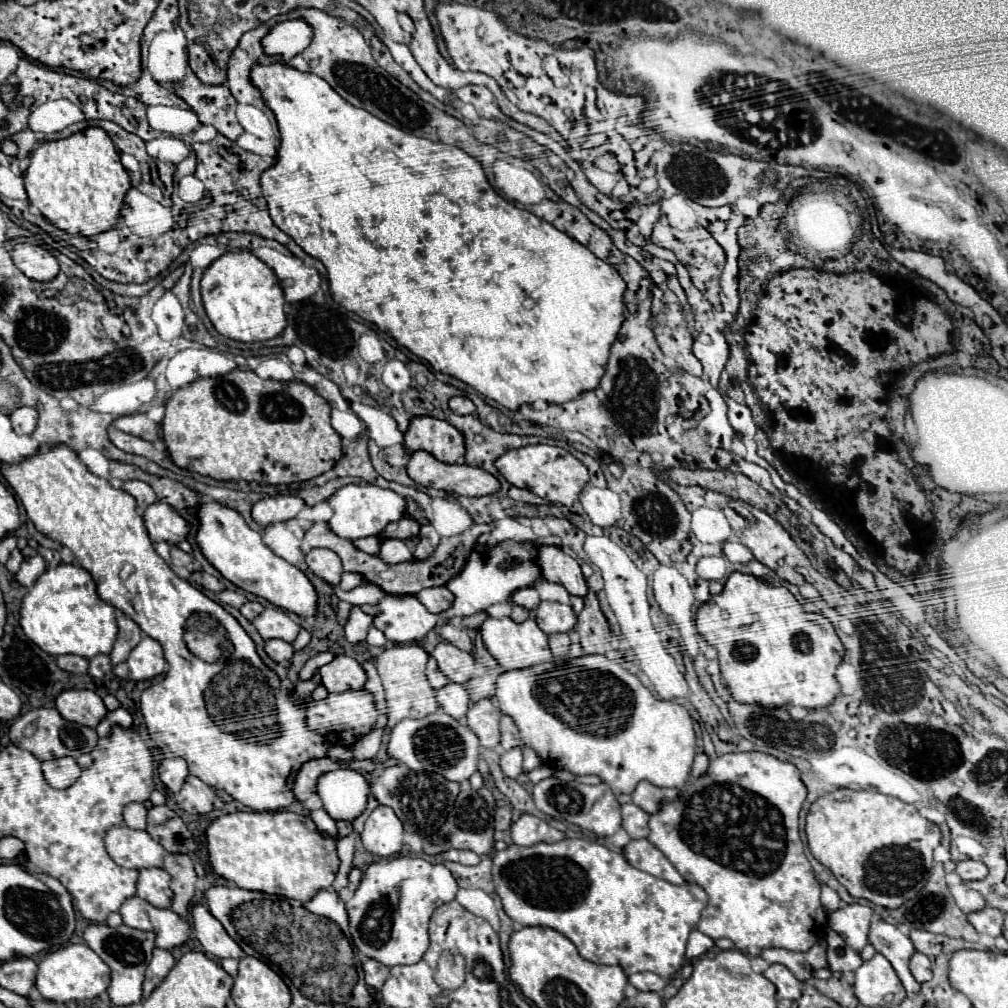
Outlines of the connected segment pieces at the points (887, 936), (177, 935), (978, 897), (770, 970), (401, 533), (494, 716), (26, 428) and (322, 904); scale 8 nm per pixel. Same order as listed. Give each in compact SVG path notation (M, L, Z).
M878 920L878 922L872 922L868 940L876 948L876 952L884 954L890 960L890 964L894 966L896 974L900 976L906 992L910 992L910 994L918 992L920 984L908 970L908 960L914 954L914 944L910 942L910 938L906 934L902 934L898 930L898 926Z
M132 896L130 900L124 900L124 904L120 906L120 914L126 926L154 932L158 948L166 946L168 950L188 940L188 920L174 914L170 908L156 908L146 900Z
M964 884L950 886L950 892L952 892L956 904L958 904L966 914L970 914L970 912L980 912L982 908L986 908L984 896L982 896L980 892L976 892L976 890L970 890L970 888L964 886Z
M770 964L762 972L776 986L776 1000L798 1000L802 994L802 982L782 964Z
M406 514L402 520L398 520L398 522L394 522L394 524L388 524L378 536L380 536L382 540L384 540L384 538L400 538L400 540L408 540L408 538L416 536L418 530L420 530L420 522L416 522L414 518L410 518L410 516Z
M488 698L476 702L468 710L468 728L478 736L480 744L484 748L498 748L500 746L498 720L500 720L500 710L496 710Z
M16 408L14 412L10 412L10 420L12 420L12 428L18 434L32 434L38 422L38 412L36 408Z
M320 890L312 900L304 902L304 904L300 904L300 906L304 906L306 910L310 910L310 912L314 912L314 914L320 914L320 916L326 916L326 918L334 920L350 939L349 920L345 903L342 902L342 898L340 898L336 892Z

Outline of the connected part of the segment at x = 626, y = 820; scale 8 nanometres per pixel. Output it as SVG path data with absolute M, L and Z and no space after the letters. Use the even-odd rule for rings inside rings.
M622 804L622 828L630 838L646 838L650 834L648 814L636 804Z

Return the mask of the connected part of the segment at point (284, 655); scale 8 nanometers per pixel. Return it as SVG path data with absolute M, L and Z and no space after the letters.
M268 640L264 650L274 662L286 662L294 654L294 648L288 642L284 642L284 640Z

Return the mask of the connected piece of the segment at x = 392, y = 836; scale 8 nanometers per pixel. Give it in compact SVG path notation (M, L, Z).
M376 806L368 820L364 822L364 830L360 832L360 840L364 848L374 856L392 856L402 848L402 822L396 818L394 810L388 806Z

